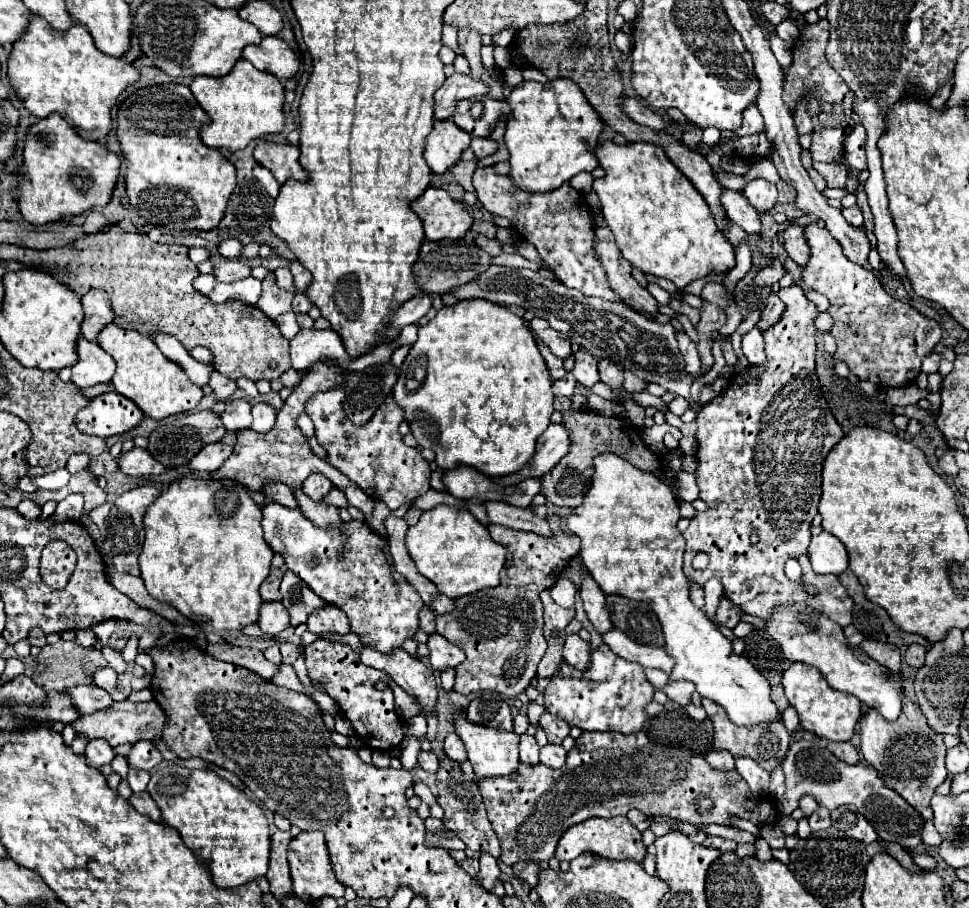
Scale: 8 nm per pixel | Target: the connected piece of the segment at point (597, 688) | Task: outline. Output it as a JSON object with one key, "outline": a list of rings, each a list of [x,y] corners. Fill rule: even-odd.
{"outline":[[[602,644],[590,652],[588,670],[574,670],[570,664],[562,664],[560,674],[572,676],[554,676],[548,684],[544,692],[544,706],[550,714],[582,730],[616,730],[622,734],[642,730],[644,722],[648,720],[646,706],[654,696],[654,686],[644,676],[642,666],[618,658],[606,644]]]}

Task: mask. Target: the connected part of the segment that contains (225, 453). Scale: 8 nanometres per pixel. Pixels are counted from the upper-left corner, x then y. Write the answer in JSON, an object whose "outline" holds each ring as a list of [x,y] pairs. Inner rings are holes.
{"outline":[[[216,442],[216,444],[206,444],[192,460],[190,460],[190,468],[192,470],[200,470],[200,472],[214,472],[218,470],[224,460],[232,454],[232,446],[224,444],[224,442]]]}

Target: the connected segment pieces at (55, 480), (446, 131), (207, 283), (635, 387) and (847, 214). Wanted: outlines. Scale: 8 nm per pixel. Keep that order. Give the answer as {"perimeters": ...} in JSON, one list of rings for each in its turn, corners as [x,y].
{"perimeters":[[[[66,468],[48,473],[43,476],[34,476],[32,483],[41,490],[57,490],[65,486],[70,478],[70,473]]],[[[436,120],[432,132],[426,138],[424,158],[432,172],[444,174],[450,166],[454,166],[460,154],[470,146],[472,136],[458,128],[452,120]]],[[[208,274],[208,276],[198,276],[198,278],[194,280],[194,286],[196,286],[204,296],[208,296],[208,294],[214,290],[216,284],[218,284],[218,280],[216,280],[216,276],[212,276],[212,274]]],[[[626,370],[626,372],[624,372],[624,388],[626,388],[628,392],[644,390],[644,386],[646,386],[646,382],[644,382],[644,380],[640,380],[640,378],[636,378],[630,370]]],[[[860,206],[846,208],[846,210],[842,210],[842,214],[844,214],[844,218],[846,218],[848,224],[852,224],[852,226],[862,226],[862,208],[860,208]]]]}

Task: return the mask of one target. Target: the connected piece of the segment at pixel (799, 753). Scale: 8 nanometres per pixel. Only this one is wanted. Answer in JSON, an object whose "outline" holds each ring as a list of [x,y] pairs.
{"outline":[[[798,740],[790,746],[782,762],[782,770],[786,778],[786,792],[776,802],[780,814],[792,814],[802,796],[816,798],[818,806],[824,806],[828,810],[834,810],[842,804],[856,804],[858,812],[870,820],[882,840],[900,844],[902,848],[914,848],[916,844],[920,844],[920,832],[924,826],[922,816],[902,796],[898,796],[898,792],[888,788],[872,766],[848,766],[834,758],[822,744]]]}

